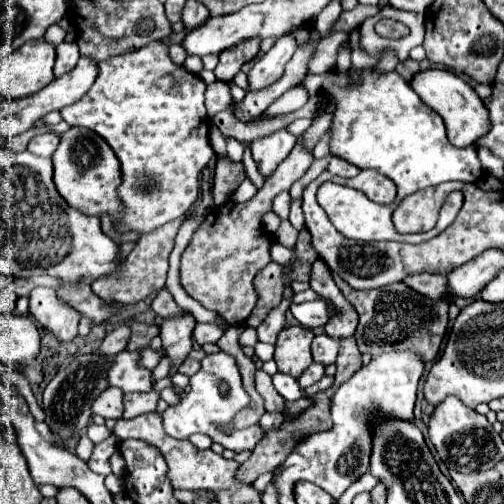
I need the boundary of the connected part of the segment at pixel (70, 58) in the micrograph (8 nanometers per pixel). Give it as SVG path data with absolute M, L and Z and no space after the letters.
M60 43L56 47L56 67L54 67L54 77L62 77L64 73L72 71L80 59L78 45L76 43Z

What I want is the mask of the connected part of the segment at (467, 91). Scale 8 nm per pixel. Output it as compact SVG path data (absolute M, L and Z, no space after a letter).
M426 69L426 71L416 73L412 77L410 85L422 97L422 101L444 119L446 137L448 137L448 141L452 145L456 145L456 147L470 147L470 145L476 143L476 139L480 135L488 133L488 111L484 109L482 99L476 95L476 91L466 81L462 81L452 71Z

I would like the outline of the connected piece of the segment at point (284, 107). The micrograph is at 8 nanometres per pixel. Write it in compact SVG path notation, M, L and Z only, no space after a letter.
M296 85L292 89L288 89L282 97L278 97L264 113L262 117L278 117L278 115L288 115L292 111L298 111L300 107L304 107L304 103L308 101L308 91L304 85Z

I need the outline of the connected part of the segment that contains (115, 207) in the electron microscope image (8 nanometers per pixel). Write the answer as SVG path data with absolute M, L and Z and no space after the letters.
M68 129L56 153L52 155L54 161L54 185L62 199L76 211L90 215L90 217L102 217L104 213L110 215L112 223L120 221L116 213L124 211L124 203L118 195L118 187L122 185L122 169L120 161L116 159L116 153L110 149L110 145L96 137L90 129Z

